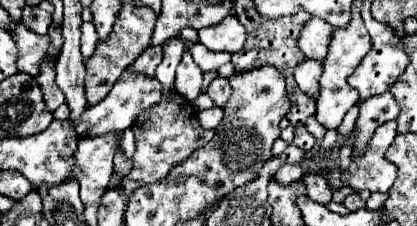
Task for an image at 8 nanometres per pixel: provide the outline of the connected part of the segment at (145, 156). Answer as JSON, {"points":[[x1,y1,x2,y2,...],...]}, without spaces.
{"points":[[170,38,162,44,162,52,164,58,156,68,156,78,162,84,162,100,156,106,146,108,134,122,134,136,136,136,136,152,134,152,134,168,132,172,122,180,122,192,130,194,132,190,146,186,150,182,160,182,160,178,166,178,170,174,170,170,174,166,178,166,180,162,184,162,194,150,198,150,200,146,208,144,214,136,212,130,204,130,198,124,196,118,196,108,186,102,182,96,178,96,176,88,174,88,174,74,176,74,176,66,182,60,182,52,186,48,186,42,182,38]]}

